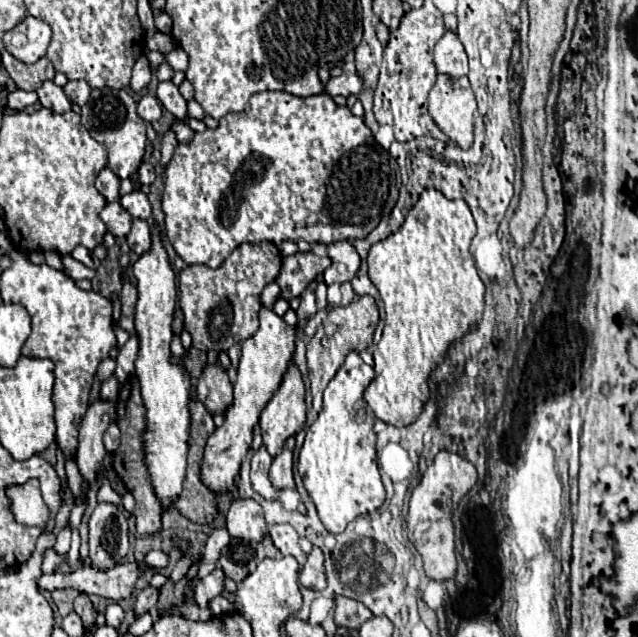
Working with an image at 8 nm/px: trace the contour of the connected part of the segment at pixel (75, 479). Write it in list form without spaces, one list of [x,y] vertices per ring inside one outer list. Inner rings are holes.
[[[70,459],[66,463],[66,475],[68,475],[68,489],[74,497],[74,501],[80,501],[84,497],[84,481],[82,481],[82,473],[74,459]]]

